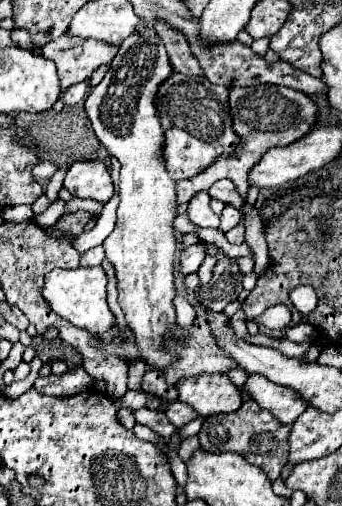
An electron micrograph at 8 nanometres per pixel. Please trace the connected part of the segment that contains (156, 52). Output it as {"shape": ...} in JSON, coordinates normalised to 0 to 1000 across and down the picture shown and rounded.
{"shape":[[[412,49],[401,69],[365,77],[348,105],[325,121],[325,136],[301,160],[260,172],[249,200],[254,231],[278,267],[307,294],[348,314],[348,391],[336,457],[301,476],[319,520],[336,528],[348,603],[365,619],[371,646],[395,662],[395,682],[412,709],[477,733],[512,706],[482,690],[482,662],[518,646],[506,603],[506,516],[512,516],[512,358],[494,350],[465,306],[477,291],[477,251],[453,215],[453,184],[471,160],[506,144],[477,85],[442,49]]]}

